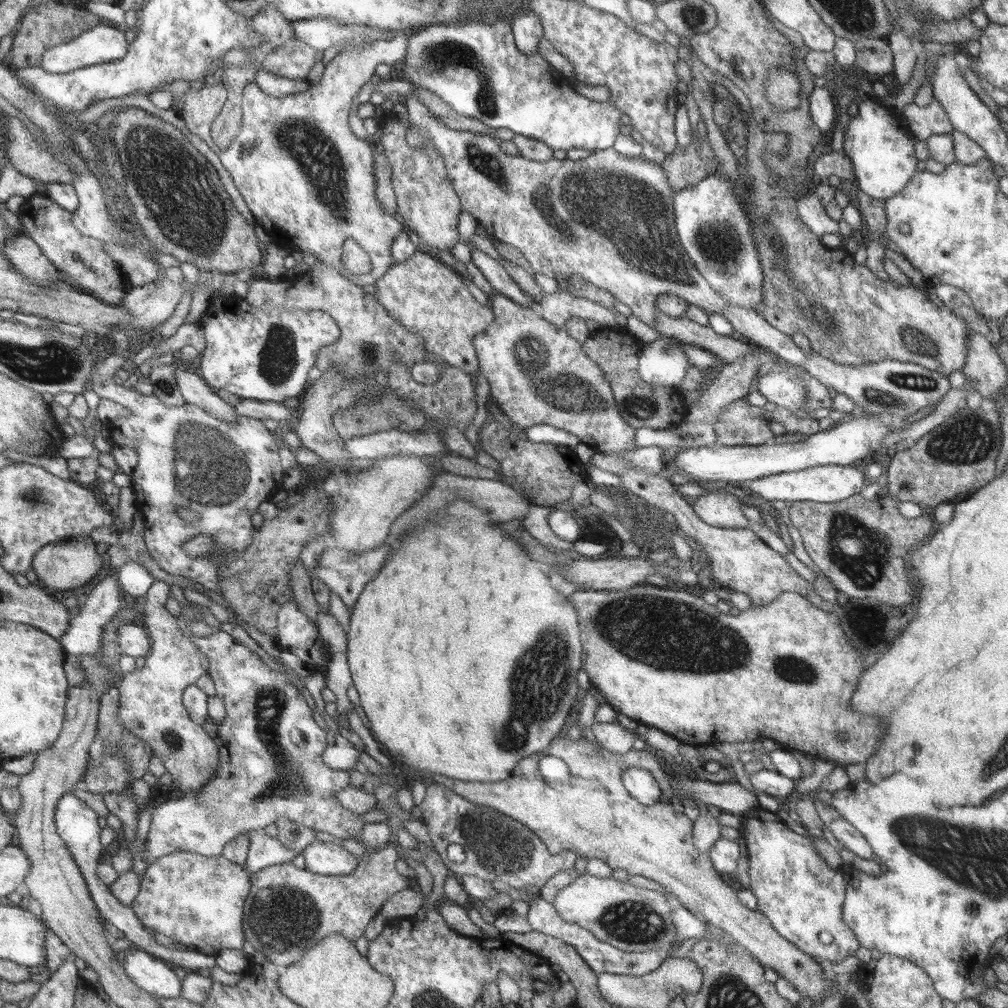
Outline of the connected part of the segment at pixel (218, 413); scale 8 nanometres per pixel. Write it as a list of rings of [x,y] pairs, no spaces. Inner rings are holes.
[[[176,368],[174,377],[178,382],[178,390],[186,403],[196,405],[208,411],[220,420],[234,423],[238,414],[234,412],[234,406],[224,402],[217,391],[208,386],[204,379],[194,370]]]

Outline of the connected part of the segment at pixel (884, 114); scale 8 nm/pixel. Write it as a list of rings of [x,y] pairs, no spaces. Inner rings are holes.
[[[877,98],[860,102],[858,114],[849,120],[844,134],[843,150],[850,158],[855,174],[855,182],[861,191],[872,198],[885,200],[898,195],[916,172],[913,134],[908,134],[906,126],[896,118],[896,114],[880,106]]]

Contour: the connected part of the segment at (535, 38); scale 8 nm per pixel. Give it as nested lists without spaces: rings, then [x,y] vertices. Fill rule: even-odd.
[[[520,12],[509,17],[512,21],[512,32],[515,33],[516,47],[524,53],[538,53],[538,43],[543,37],[543,24],[536,13]]]

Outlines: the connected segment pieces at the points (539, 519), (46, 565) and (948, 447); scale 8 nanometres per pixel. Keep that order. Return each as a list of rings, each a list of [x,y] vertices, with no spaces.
[[[532,505],[532,510],[528,511],[528,515],[522,520],[522,527],[544,546],[554,547],[559,551],[572,550],[572,541],[562,539],[550,529],[548,514],[553,510],[554,508],[549,506]]]
[[[80,535],[68,541],[50,543],[40,548],[31,566],[38,577],[36,583],[53,593],[57,590],[74,590],[88,584],[100,574],[104,558],[96,552],[96,541],[90,535]]]
[[[967,406],[958,409],[944,423],[924,434],[924,437],[920,438],[908,450],[892,450],[883,458],[885,468],[882,481],[884,489],[886,493],[896,497],[899,501],[912,501],[930,511],[942,501],[954,504],[964,501],[978,488],[996,478],[996,461],[1002,447],[1002,436],[1000,413],[996,409],[989,412],[981,408],[970,410]]]

